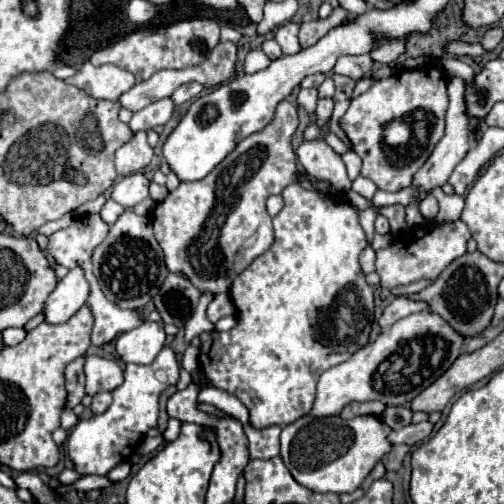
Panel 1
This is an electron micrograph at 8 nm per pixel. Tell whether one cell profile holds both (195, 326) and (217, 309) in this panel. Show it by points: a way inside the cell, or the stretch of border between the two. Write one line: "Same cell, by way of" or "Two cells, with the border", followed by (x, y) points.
Two cells, with the border (214, 297), (211, 300), (211, 303), (209, 304), (209, 307), (206, 311), (207, 318), (214, 325)

